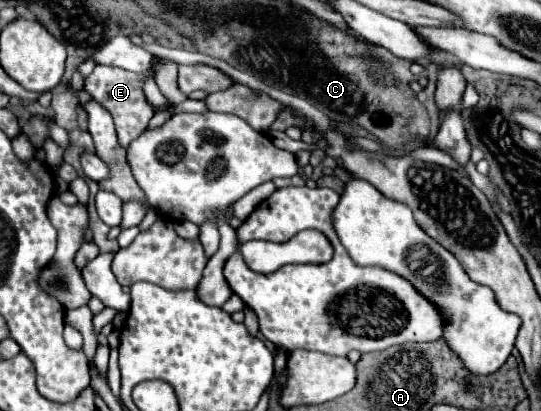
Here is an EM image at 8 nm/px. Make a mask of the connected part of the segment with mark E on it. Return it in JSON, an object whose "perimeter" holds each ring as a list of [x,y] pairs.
{"perimeter":[[[103,65],[95,67],[93,73],[85,79],[85,91],[111,113],[111,117],[115,121],[119,141],[121,141],[123,147],[127,147],[141,131],[145,131],[147,125],[149,125],[149,119],[153,117],[153,109],[147,103],[145,95],[143,95],[143,89],[141,89],[143,81],[145,81],[143,75],[137,75],[137,73],[131,73],[131,71],[125,71],[125,69],[103,67]]]}

